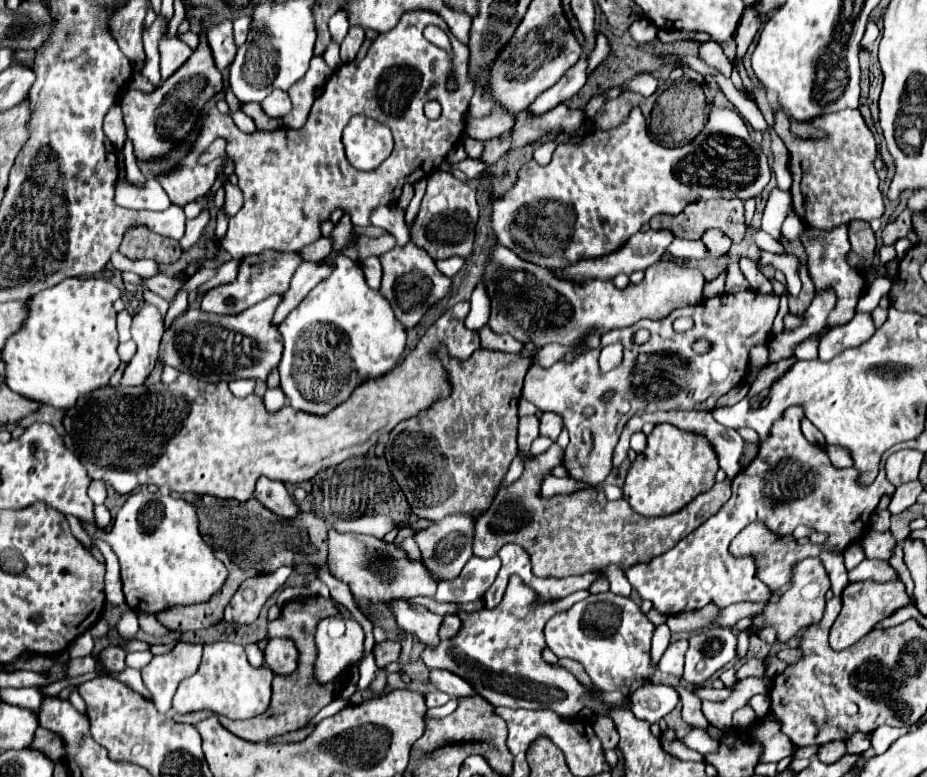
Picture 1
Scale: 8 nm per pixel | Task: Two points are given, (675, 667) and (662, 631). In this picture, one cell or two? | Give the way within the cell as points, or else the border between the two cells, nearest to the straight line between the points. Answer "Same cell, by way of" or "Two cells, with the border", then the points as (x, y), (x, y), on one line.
Two cells, with the border (656, 668), (657, 665), (660, 663), (660, 660), (662, 659), (664, 652), (668, 649), (668, 646), (672, 643), (673, 640)

